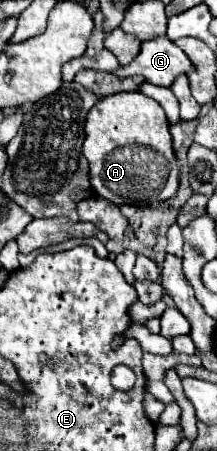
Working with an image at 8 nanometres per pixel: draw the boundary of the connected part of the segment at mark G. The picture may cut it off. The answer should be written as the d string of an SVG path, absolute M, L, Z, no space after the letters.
M158 37L144 41L134 63L120 67L118 77L142 75L152 85L170 87L178 75L186 75L190 71L194 71L194 65L184 51L168 37Z

